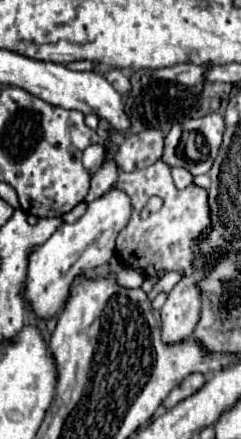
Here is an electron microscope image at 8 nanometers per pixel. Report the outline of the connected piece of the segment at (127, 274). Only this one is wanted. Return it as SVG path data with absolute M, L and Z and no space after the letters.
M129 267L124 268L116 274L116 281L120 286L125 288L136 289L140 288L144 282L144 276L137 272L135 269Z

